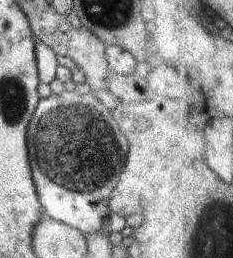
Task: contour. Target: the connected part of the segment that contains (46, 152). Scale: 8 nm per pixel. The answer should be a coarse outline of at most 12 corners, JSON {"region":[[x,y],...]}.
{"region":[[91,93],[41,98],[27,151],[43,212],[106,232],[127,137]]}

